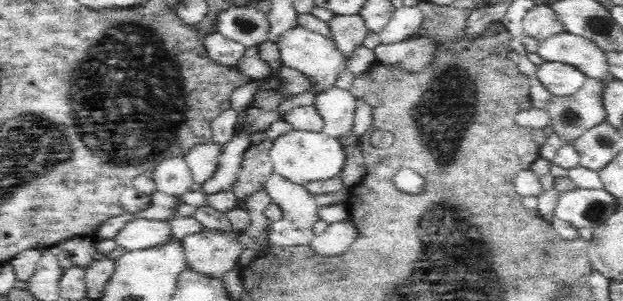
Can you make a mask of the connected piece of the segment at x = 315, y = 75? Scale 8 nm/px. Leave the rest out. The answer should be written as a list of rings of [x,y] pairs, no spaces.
[[[303,27],[292,28],[281,36],[281,40],[277,44],[282,64],[290,66],[294,71],[301,72],[305,78],[309,78],[309,81],[311,81],[309,90],[305,90],[301,95],[294,96],[293,99],[279,108],[281,115],[293,106],[314,104],[321,95],[334,90],[348,70],[349,56],[337,47],[333,37],[329,37],[325,33],[315,32]]]

